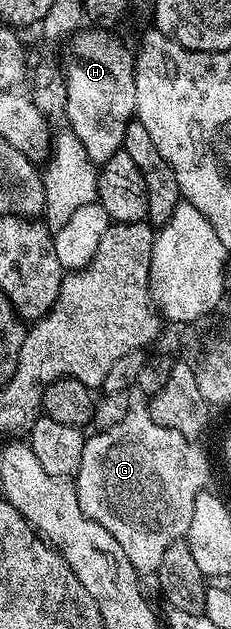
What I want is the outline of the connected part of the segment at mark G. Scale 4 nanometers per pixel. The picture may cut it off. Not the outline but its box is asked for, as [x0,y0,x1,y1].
[77,410,204,566]

